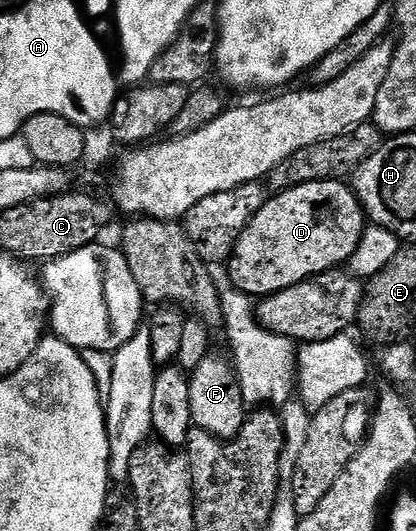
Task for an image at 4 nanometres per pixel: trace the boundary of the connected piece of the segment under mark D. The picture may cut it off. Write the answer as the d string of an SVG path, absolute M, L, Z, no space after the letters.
M323 179L275 192L264 202L262 209L254 213L242 237L238 237L232 257L226 264L226 270L232 274L231 286L251 297L263 297L278 293L282 289L290 289L290 285L298 285L311 275L320 275L323 271L339 268L347 264L358 249L365 226L364 209L347 182Z

